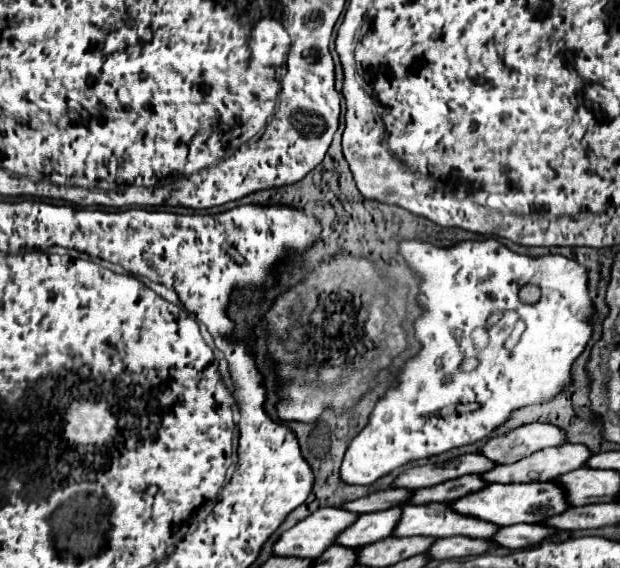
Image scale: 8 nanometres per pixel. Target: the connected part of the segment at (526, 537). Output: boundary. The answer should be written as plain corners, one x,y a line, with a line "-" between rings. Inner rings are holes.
515,524
515,528
499,528
489,540
495,542
497,546
509,548
509,550
519,550
525,546
539,544
547,536
557,534
557,530
539,526
539,524

